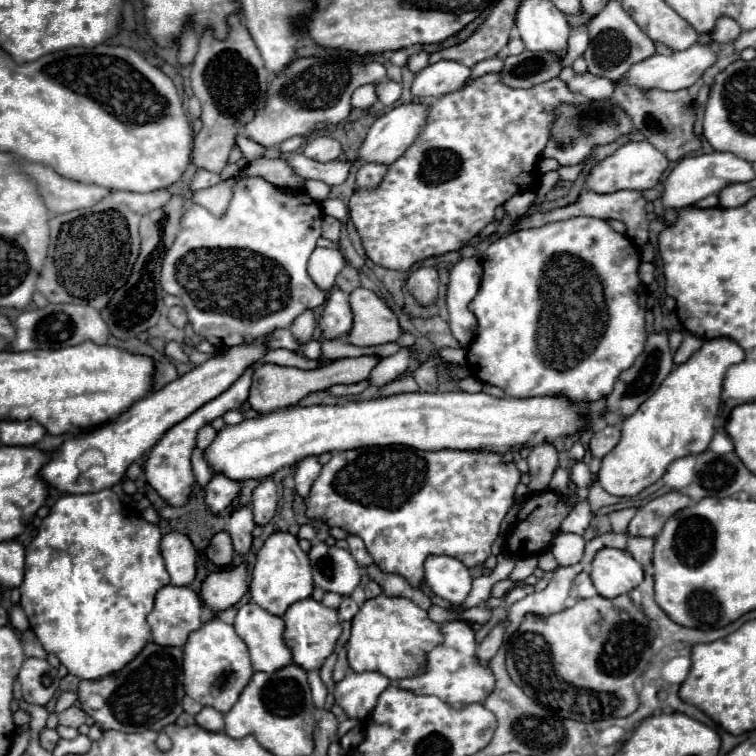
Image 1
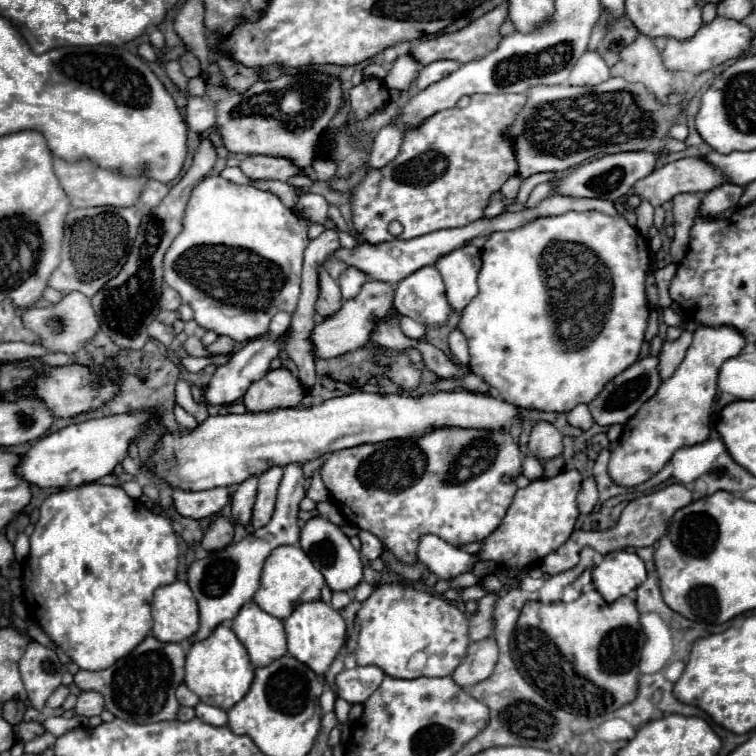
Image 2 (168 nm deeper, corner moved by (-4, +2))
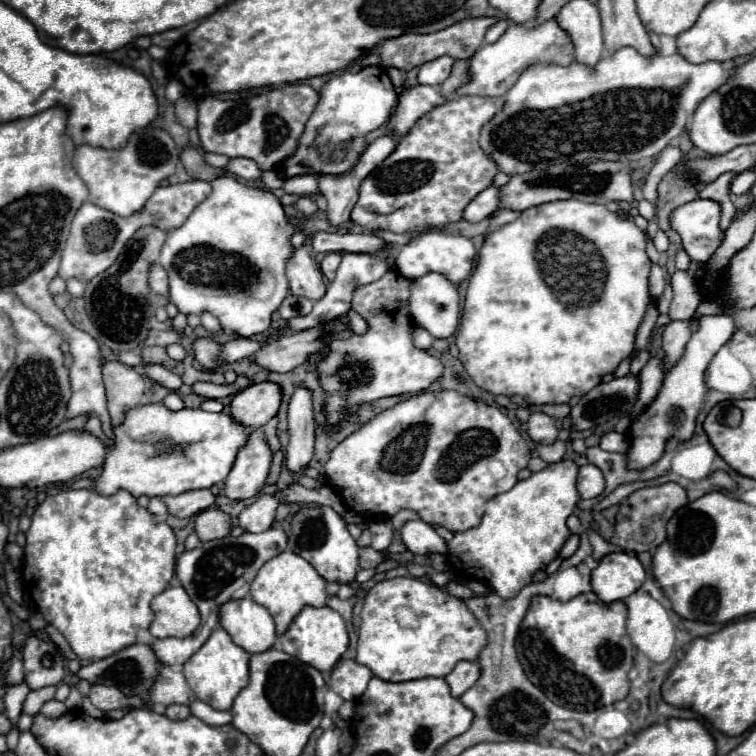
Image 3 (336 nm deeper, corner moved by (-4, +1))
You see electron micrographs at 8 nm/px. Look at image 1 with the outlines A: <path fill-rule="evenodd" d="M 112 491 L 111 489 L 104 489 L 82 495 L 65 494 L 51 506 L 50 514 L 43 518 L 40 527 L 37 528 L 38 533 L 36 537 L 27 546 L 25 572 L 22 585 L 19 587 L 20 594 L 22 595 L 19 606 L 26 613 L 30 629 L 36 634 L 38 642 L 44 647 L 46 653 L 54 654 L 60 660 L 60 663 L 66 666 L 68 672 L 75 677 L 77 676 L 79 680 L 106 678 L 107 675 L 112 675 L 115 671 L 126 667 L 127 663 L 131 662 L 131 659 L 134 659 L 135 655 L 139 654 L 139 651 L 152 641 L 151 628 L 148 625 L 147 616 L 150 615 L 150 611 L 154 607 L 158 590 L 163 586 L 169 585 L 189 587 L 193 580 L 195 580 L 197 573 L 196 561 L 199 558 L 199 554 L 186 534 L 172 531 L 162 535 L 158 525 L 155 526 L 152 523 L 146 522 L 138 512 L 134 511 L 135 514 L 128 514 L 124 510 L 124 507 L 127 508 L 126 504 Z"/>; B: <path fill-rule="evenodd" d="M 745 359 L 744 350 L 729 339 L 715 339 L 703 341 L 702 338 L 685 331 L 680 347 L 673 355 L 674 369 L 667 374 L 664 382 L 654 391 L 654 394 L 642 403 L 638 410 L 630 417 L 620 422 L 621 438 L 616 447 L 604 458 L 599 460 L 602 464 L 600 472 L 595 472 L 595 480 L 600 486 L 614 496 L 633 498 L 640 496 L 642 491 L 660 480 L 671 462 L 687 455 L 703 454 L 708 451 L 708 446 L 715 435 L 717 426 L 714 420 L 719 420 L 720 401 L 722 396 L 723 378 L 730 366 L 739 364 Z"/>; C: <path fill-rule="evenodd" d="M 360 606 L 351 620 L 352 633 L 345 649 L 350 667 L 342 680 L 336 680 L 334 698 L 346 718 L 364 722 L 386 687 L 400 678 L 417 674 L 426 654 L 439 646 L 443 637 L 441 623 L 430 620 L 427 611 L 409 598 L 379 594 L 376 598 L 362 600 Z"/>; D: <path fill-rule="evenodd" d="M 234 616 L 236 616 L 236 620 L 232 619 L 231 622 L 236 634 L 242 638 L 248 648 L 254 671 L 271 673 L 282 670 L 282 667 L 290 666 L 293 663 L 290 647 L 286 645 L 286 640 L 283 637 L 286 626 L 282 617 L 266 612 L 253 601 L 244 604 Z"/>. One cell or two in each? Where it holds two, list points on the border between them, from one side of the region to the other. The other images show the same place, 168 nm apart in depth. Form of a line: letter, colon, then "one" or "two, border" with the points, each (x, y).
A: two, border (162, 535), (159, 539), (158, 550), (171, 584)
B: two, border (703, 341), (701, 346), (686, 361), (675, 365)
C: two, border (348, 670), (357, 672), (378, 671), (391, 682)
D: one

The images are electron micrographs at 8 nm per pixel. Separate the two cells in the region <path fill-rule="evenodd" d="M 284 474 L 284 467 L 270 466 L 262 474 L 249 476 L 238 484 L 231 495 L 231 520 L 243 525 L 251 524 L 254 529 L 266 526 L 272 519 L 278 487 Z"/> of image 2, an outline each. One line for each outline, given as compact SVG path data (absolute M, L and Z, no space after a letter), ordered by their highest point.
M270 466L259 474L257 496L249 523L254 529L263 528L272 519L283 474L284 467L282 466Z
M259 475L249 476L247 480L238 484L236 492L231 495L231 520L244 527L250 523L252 509L257 496Z

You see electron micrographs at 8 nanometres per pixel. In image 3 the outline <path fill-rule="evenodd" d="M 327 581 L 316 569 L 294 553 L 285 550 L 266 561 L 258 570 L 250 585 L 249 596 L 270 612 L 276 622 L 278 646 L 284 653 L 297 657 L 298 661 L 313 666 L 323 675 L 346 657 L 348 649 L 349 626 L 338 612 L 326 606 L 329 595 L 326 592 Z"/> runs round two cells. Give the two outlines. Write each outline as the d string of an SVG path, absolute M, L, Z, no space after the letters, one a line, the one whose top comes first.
M285 550L266 561L258 570L250 585L249 596L270 612L276 622L277 635L281 636L285 633L290 622L302 611L302 608L326 606L329 598L326 592L326 584L327 581L316 572L316 569L306 559L294 551Z
M306 606L290 622L285 633L279 636L278 646L284 653L297 657L298 661L313 666L314 669L318 669L323 675L326 675L338 664L340 658L348 655L346 653L346 649L348 649L348 631L346 629L349 629L349 626L334 609L330 609L328 606L320 608Z

